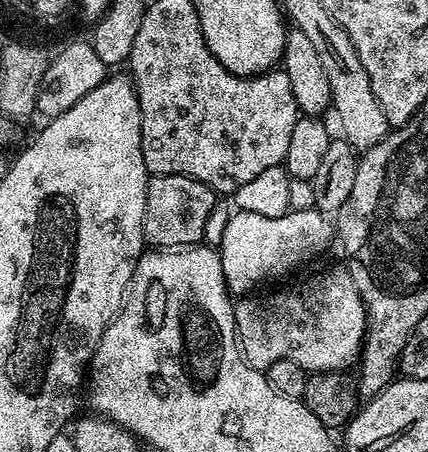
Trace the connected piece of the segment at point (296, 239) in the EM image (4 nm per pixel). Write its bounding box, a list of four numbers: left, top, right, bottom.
[219,210,335,297]

